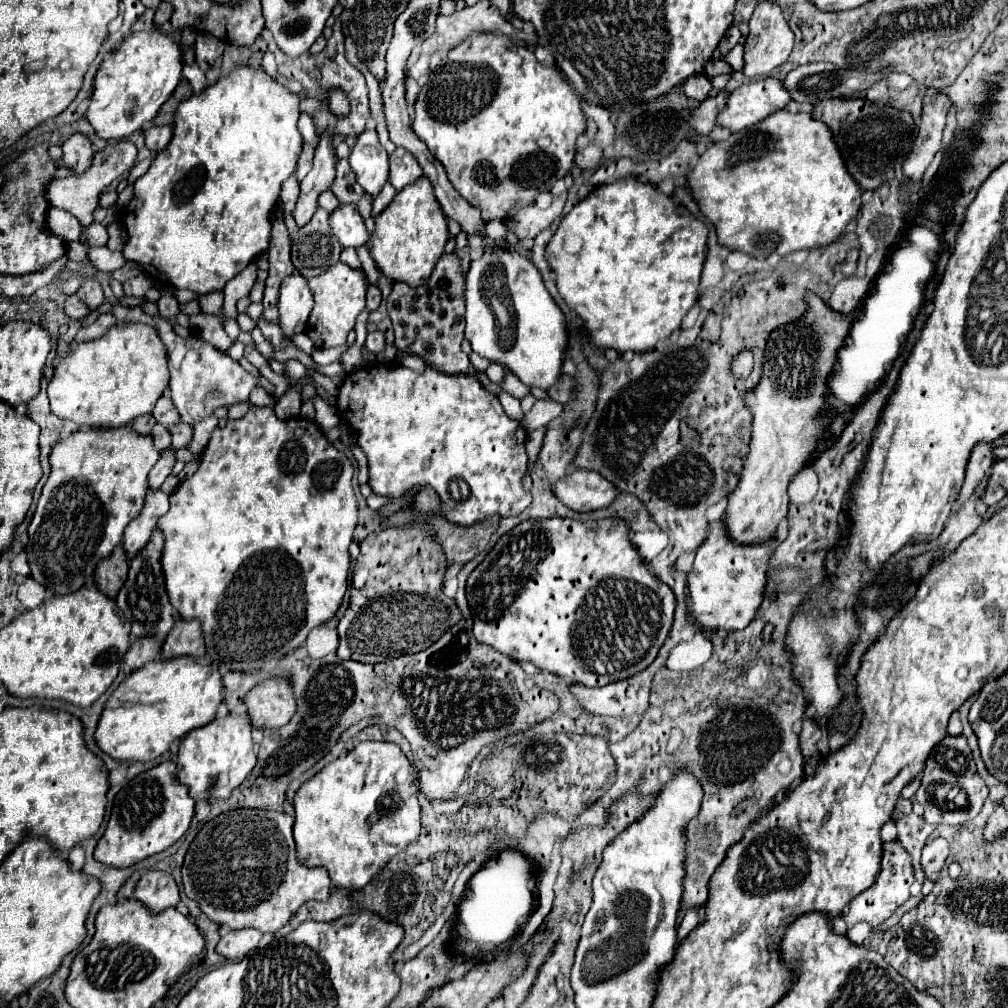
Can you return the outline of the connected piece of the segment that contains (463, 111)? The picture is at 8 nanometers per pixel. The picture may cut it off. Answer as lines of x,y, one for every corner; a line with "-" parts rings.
477,34
473,38
467,38
463,44
455,46
445,60
441,60
441,64
431,70
429,74
429,82
423,86
423,90
417,96
415,102
415,116
411,122
413,132
429,146
431,154
443,164
449,182
453,184
453,188
475,208
481,210
481,218
483,222
491,222
495,218
505,220
509,216
513,216
517,210
521,210
523,206
529,206
531,202
535,202
537,194
541,192
549,192
553,188
553,184
557,180
561,180
573,166
573,158
575,158
575,140
579,134
585,132
585,116
581,112
579,106
579,96
575,94
575,90
561,78
561,74
555,68
545,68
533,54
533,50
529,50
527,46
517,46
513,44
507,36
491,36
491,34

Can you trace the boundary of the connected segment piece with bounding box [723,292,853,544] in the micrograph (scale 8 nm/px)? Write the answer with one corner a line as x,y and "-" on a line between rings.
809,292
809,312
795,324
783,326
769,336
763,364
763,378
753,392
743,396
745,404
753,412
753,434
749,444
751,450
745,458
743,478
739,480
735,492
729,494
729,504
723,512
723,524
727,524
725,530
729,540
735,540
737,544
761,544
769,540
773,528
787,516
789,506
787,486
793,480
793,476
803,470
809,454
815,450
817,440
823,436
827,428
825,418
821,416
827,394
827,376
831,376
833,372
837,352
845,344
851,324
853,314
849,314
847,318
847,314
833,312
829,306
823,304
819,296

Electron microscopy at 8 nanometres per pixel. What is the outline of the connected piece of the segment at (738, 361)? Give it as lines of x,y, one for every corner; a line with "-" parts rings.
745,350
745,352
739,352
731,364
731,372
739,378
739,380
745,380
753,370
753,352

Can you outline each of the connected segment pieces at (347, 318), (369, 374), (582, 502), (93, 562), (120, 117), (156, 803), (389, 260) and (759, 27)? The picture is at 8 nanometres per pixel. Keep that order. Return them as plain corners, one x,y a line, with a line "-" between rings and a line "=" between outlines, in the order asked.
337,262
321,276
311,278
309,288
313,292
315,306
307,322
307,336
313,340
315,348
331,348
331,346
345,344
347,334
355,328
355,320
359,312
365,308
367,276
361,270
353,270
347,264
=
365,366
365,368
359,368
351,374
345,376
341,388
339,388
339,396
337,396
337,410
339,414
351,424
351,428
357,432
357,444
363,448
367,460
369,460
369,486
373,488
375,494
379,496
385,496
385,498
403,498
409,490
413,488
423,488
423,486
431,486
437,496
441,498
441,512
445,518
451,520
451,524
459,524
459,526
471,526
475,522
483,522
485,518
489,516
515,516
515,514
521,514
529,504
531,504
531,492
523,488
523,478
529,470
529,458
525,454
525,440
527,440
527,432
523,430
523,426
517,422
517,420
511,420
501,404
499,404
499,398
491,392
487,392
479,380
475,378
475,374
445,374
445,372
439,372
431,366
427,366
421,374
419,372
413,372
405,366
=
575,470
553,484
555,498
575,512
591,512
607,508
619,492
607,484
597,472
=
131,426
117,430
79,430
55,444
49,456
51,474
43,486
37,510
29,524
29,544
25,546
31,578
51,590
55,596
71,594
93,580
99,560
111,556
113,548
123,538
125,526
139,516
147,494
147,474
157,460
159,450
155,448
153,438
135,436
=
133,32
121,42
113,52
113,58
101,64
93,94
89,98
89,108
85,118
95,128
95,134
103,140
123,140
137,130
143,130
159,112
161,104
173,94
181,80
183,56
181,48
165,34
=
163,762
139,774
117,792
109,824
95,848
95,860
111,868
127,868
167,850
187,832
193,818
193,808
195,802
189,798
187,788
179,784
173,762
=
421,176
417,182
397,192
393,202
379,216
375,216
375,230
369,238
367,248
377,268
389,280
405,282
411,288
419,288
429,280
433,264
443,254
447,238
447,218
435,202
431,184
427,184
427,178
=
761,2
751,20
749,20
749,36
745,40
745,56
743,56
743,74
747,78
753,76
767,76
773,68
781,66
791,50
793,50
793,32
787,26
787,20
783,18
783,12
779,12
777,4
769,4
769,2

